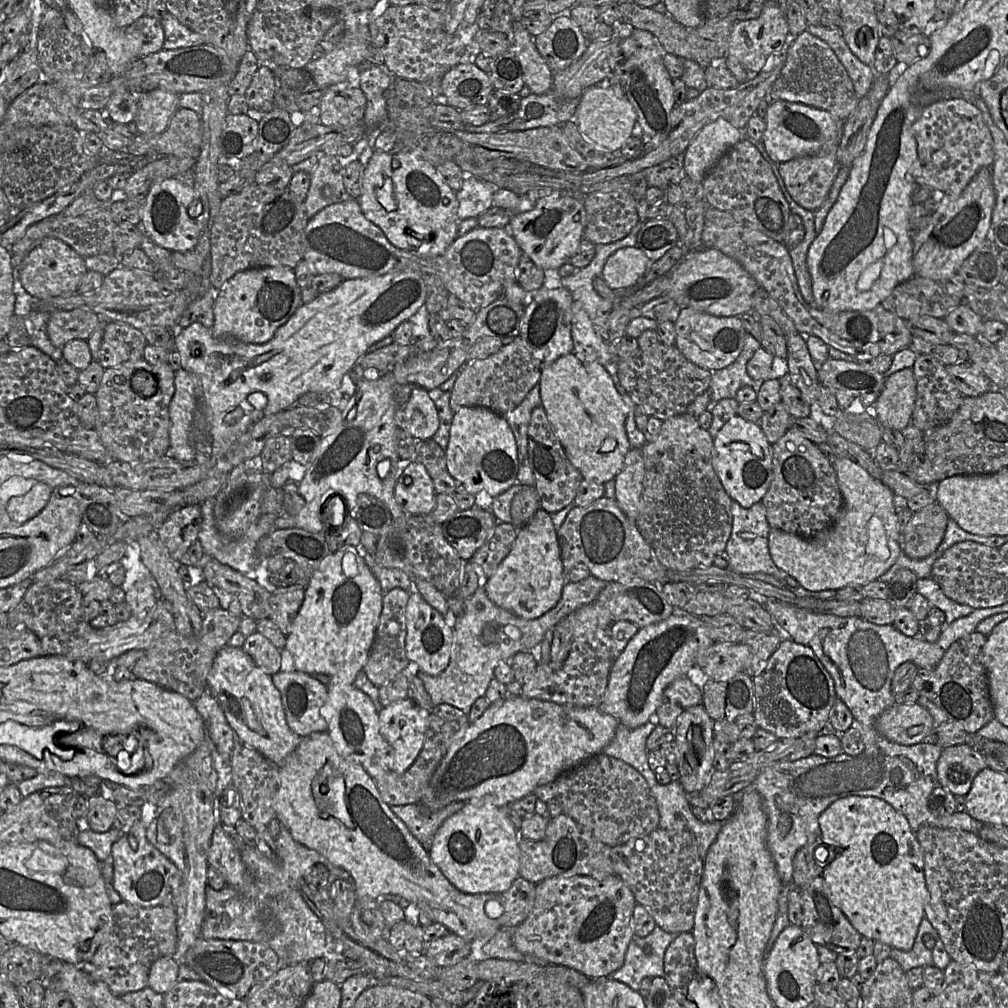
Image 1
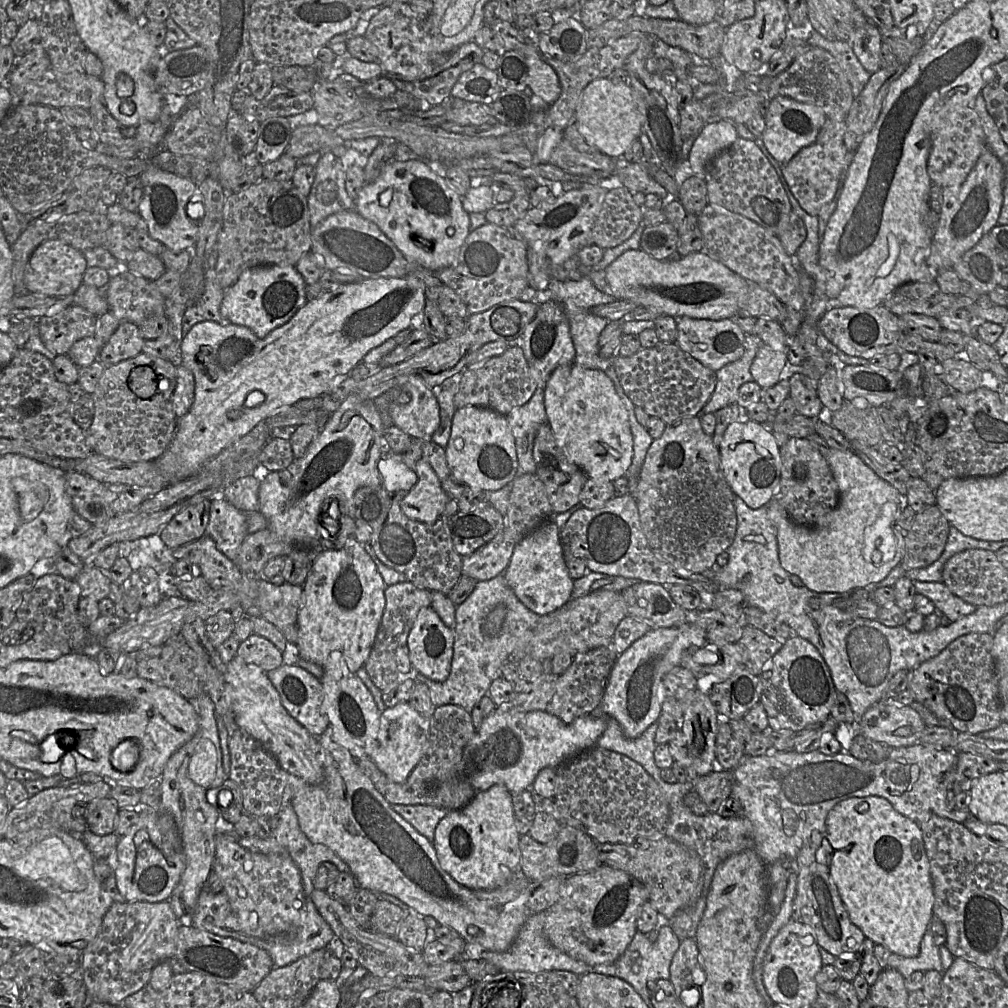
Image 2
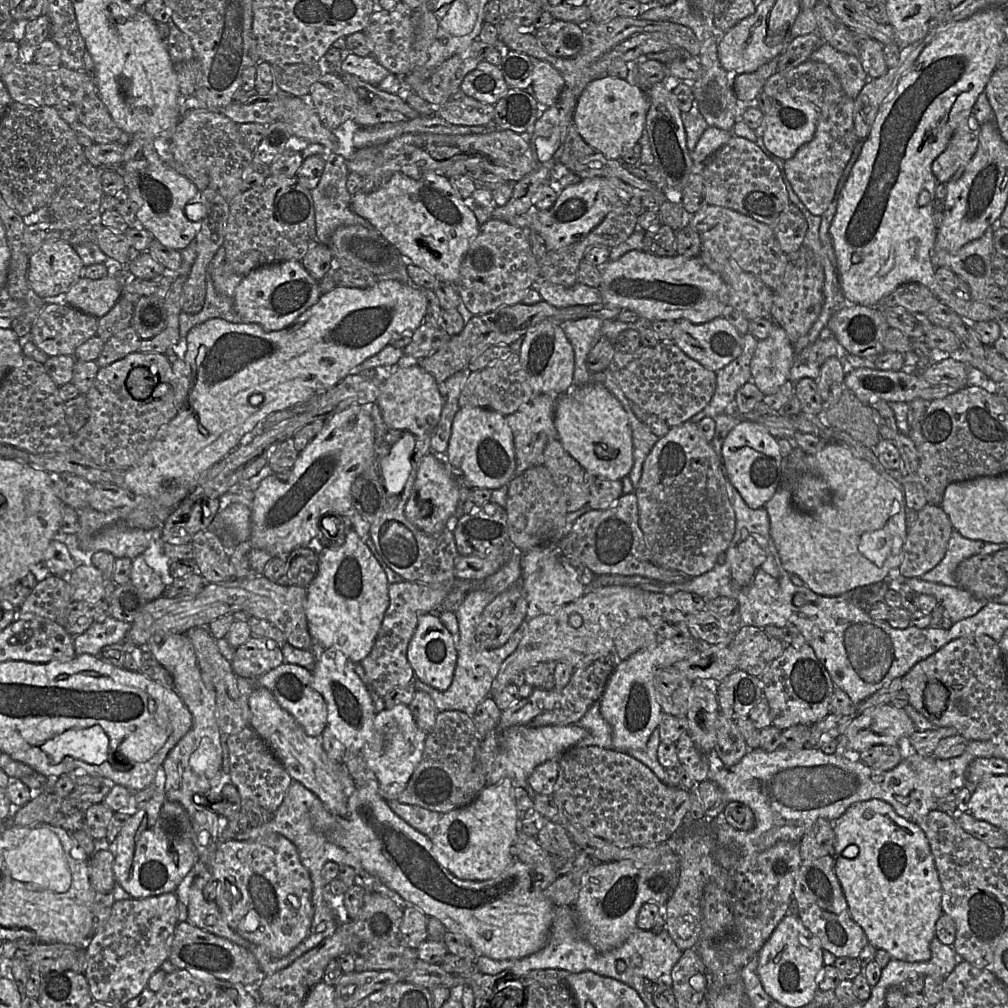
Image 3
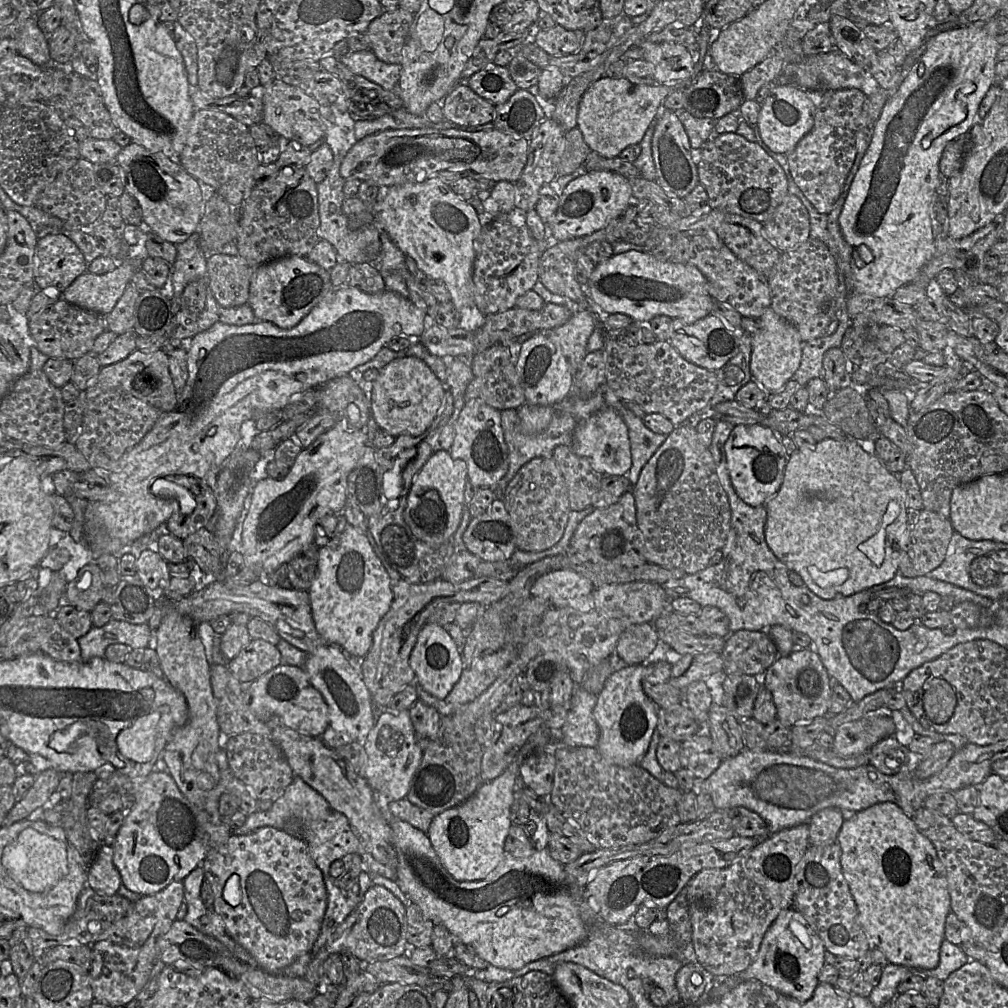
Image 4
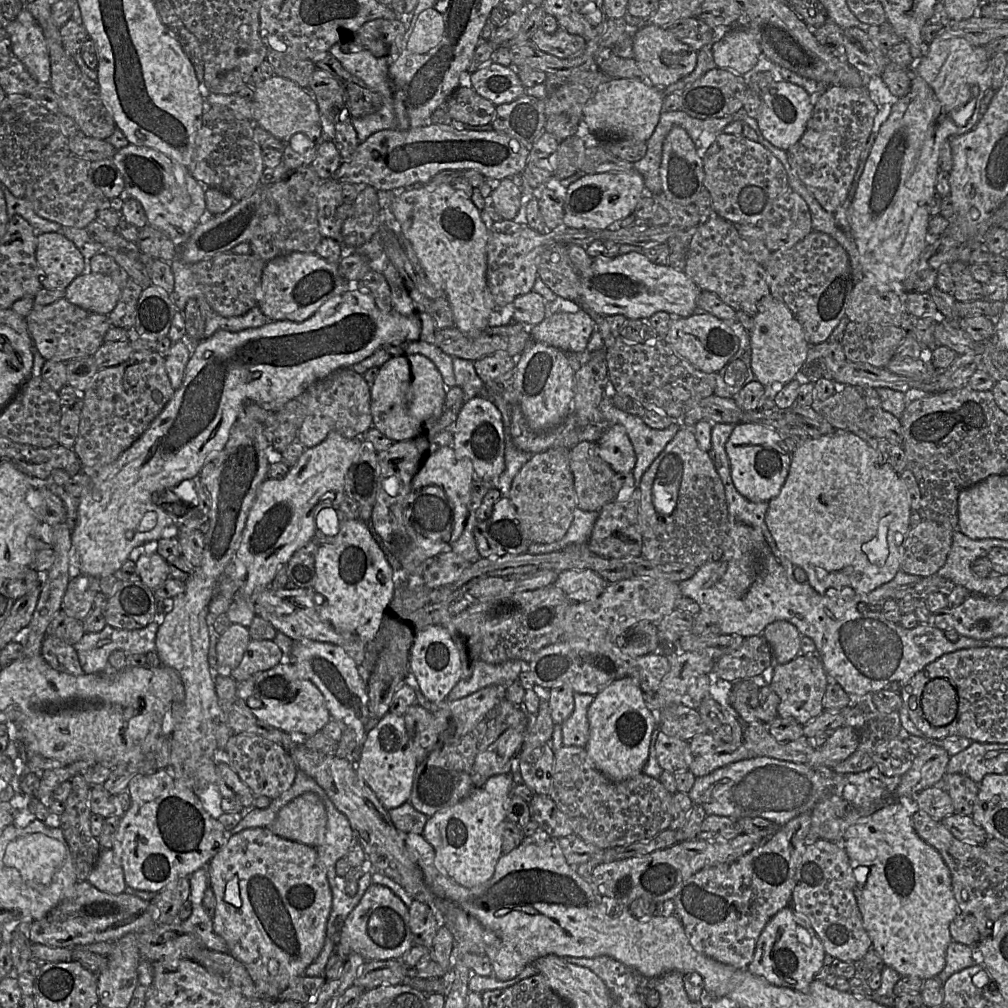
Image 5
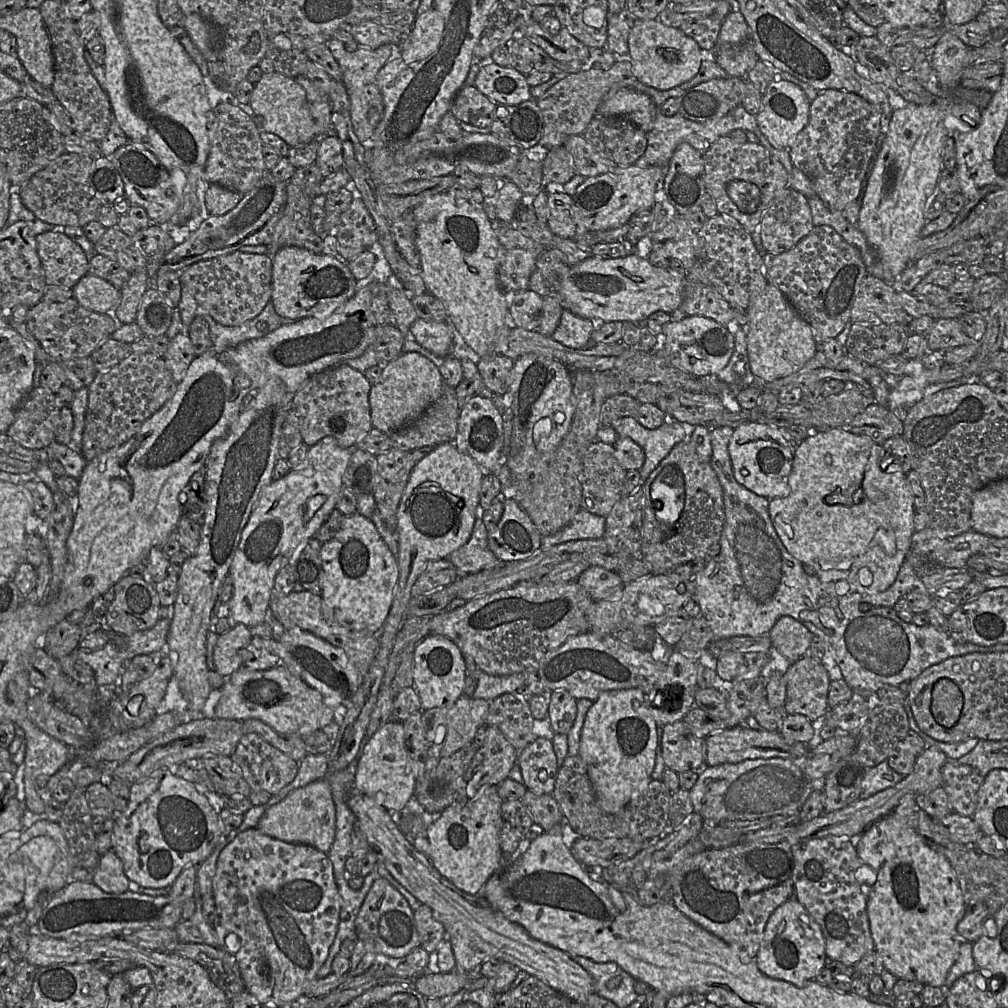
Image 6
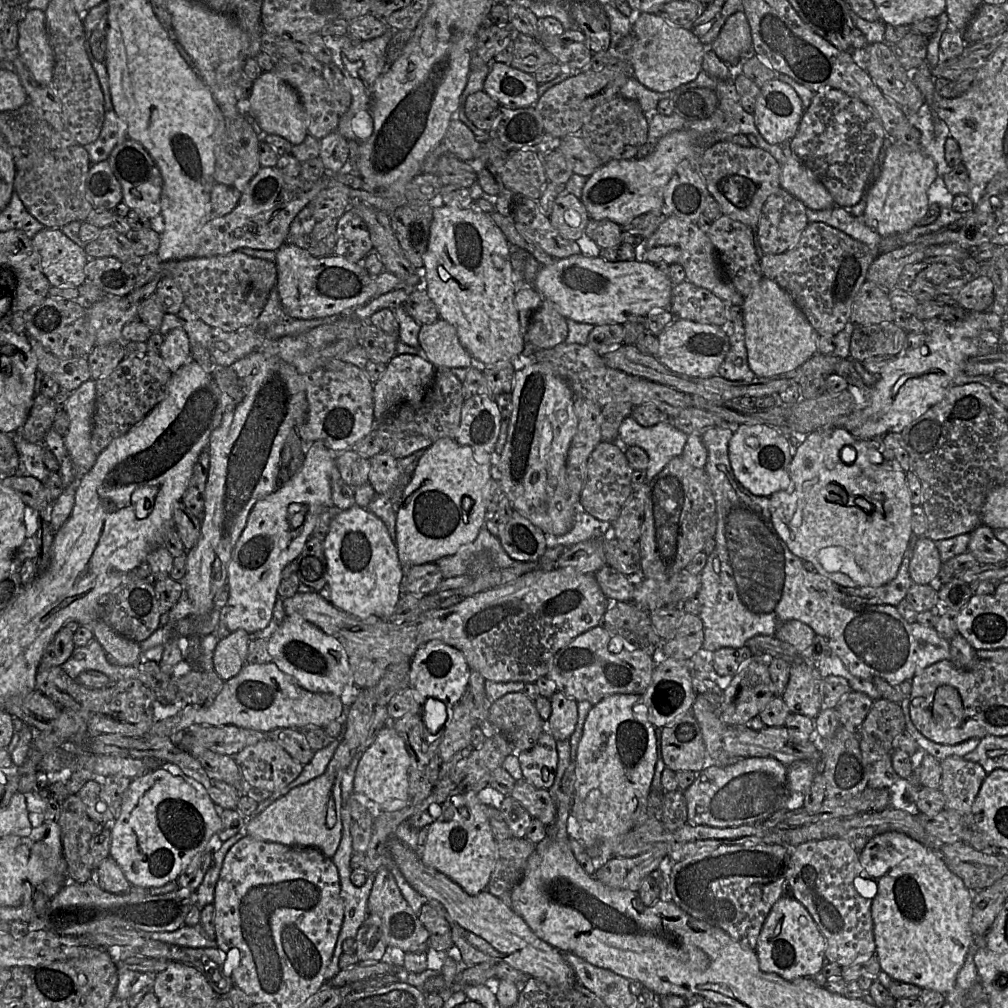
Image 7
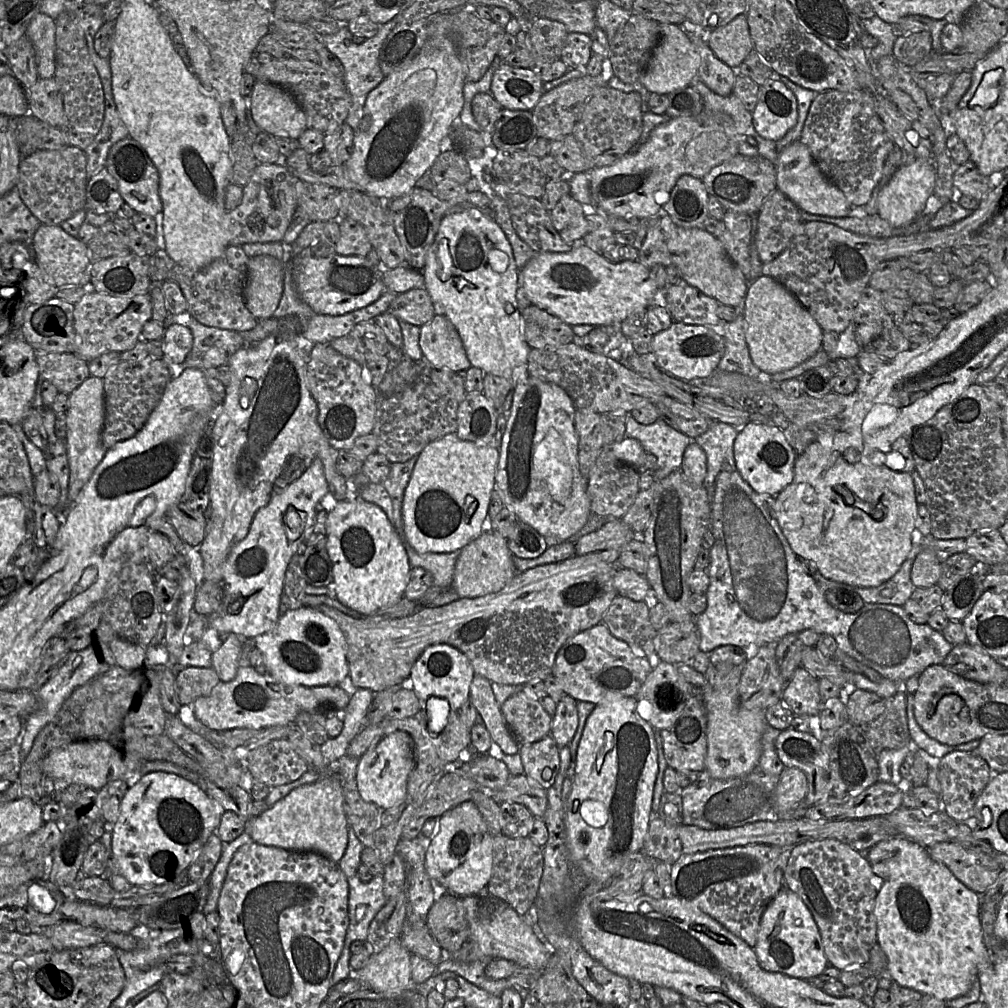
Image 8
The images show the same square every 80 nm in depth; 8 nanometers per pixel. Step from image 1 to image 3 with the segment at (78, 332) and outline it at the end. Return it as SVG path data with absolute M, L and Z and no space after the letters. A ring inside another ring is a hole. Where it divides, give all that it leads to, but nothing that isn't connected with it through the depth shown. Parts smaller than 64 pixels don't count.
M61 301L48 303L44 306L31 328L29 338L50 357L74 356L76 348L96 335L97 329L98 318Z

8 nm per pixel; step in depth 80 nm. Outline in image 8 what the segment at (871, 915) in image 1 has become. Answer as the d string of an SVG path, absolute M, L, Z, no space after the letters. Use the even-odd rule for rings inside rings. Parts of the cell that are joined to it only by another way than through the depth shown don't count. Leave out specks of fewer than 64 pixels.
M904 837L880 841L865 856L873 873L882 879L874 915L877 943L886 955L889 977L901 986L945 1001L965 995L977 979L980 966L989 963L982 936L981 896L958 880L945 865L933 860L927 848Z

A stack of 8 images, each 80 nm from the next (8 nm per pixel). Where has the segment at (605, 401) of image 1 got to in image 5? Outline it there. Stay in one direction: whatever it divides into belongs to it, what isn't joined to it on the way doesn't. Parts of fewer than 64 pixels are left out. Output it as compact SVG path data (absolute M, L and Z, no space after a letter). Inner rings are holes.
M613 424L607 427L597 444L601 458L615 473L633 471L636 455L624 426Z

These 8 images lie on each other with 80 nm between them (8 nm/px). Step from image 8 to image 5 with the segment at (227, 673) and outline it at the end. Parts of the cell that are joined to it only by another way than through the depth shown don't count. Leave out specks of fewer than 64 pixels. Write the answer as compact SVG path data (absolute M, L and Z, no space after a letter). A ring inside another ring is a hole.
M231 623L220 635L216 653L222 670L232 671L240 664L251 640L249 628Z

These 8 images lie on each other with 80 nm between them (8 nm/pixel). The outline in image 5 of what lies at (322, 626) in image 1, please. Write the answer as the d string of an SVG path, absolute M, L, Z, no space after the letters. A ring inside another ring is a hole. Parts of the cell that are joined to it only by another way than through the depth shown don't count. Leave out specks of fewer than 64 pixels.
M345 519L339 533L320 545L315 560L316 577L313 590L320 597L319 615L335 629L357 635L366 644L377 636L394 595L394 570L384 552L373 539L361 519Z

